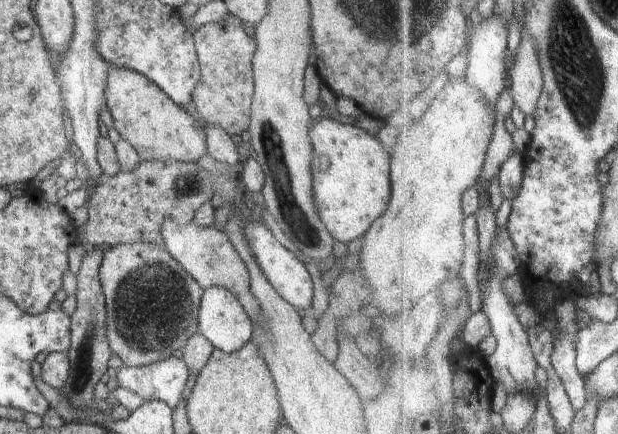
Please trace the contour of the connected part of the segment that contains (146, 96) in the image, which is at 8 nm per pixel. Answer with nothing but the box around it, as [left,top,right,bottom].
[105,66,208,163]

